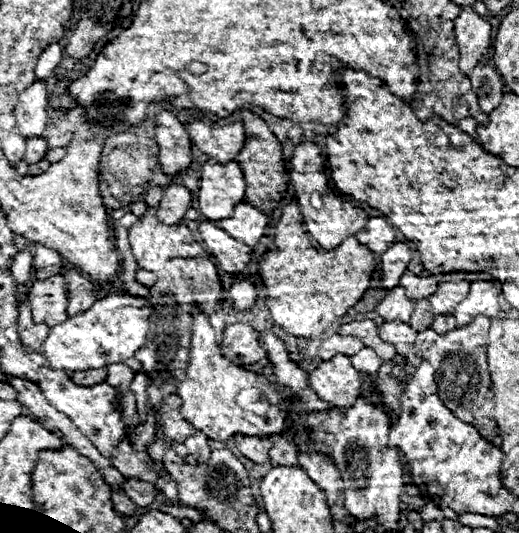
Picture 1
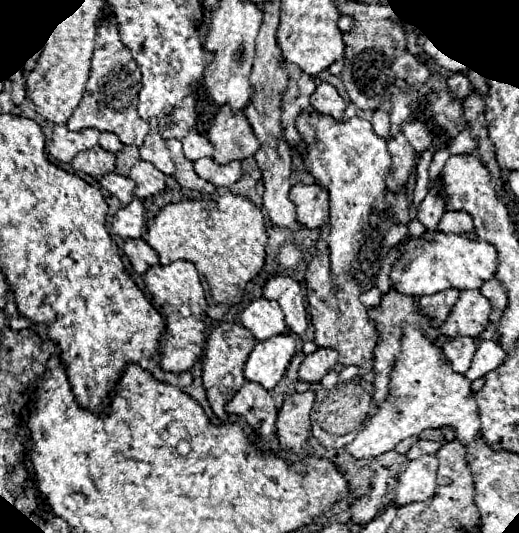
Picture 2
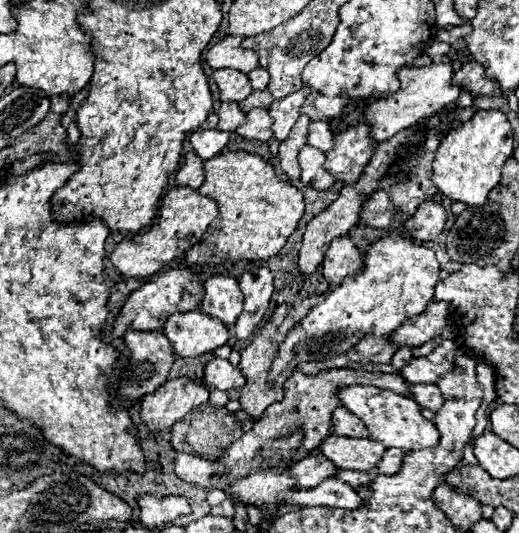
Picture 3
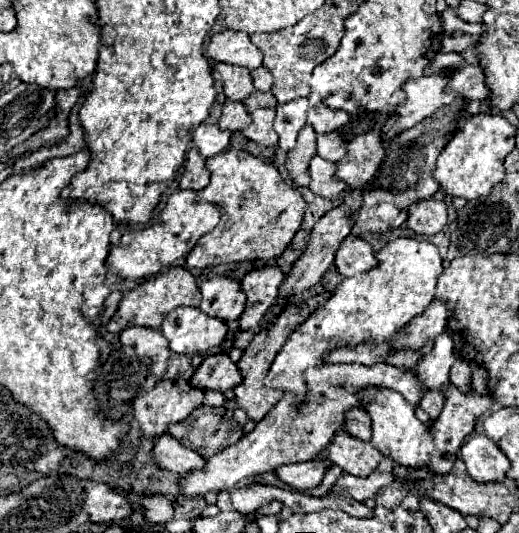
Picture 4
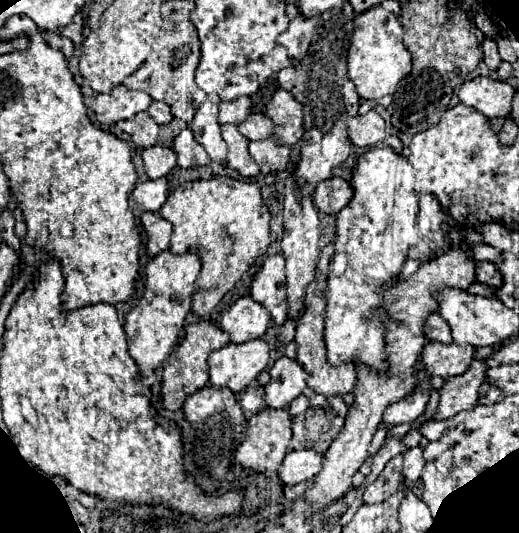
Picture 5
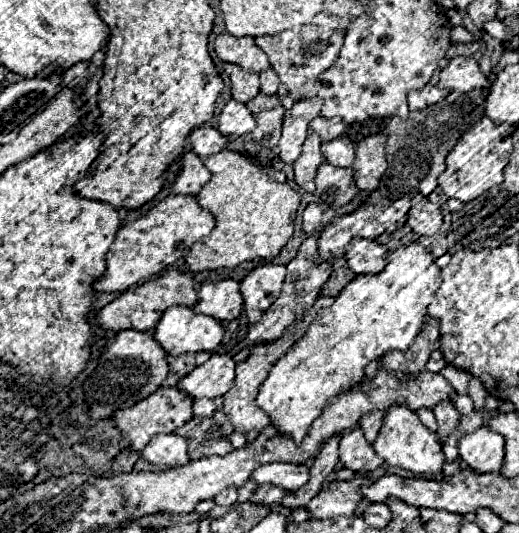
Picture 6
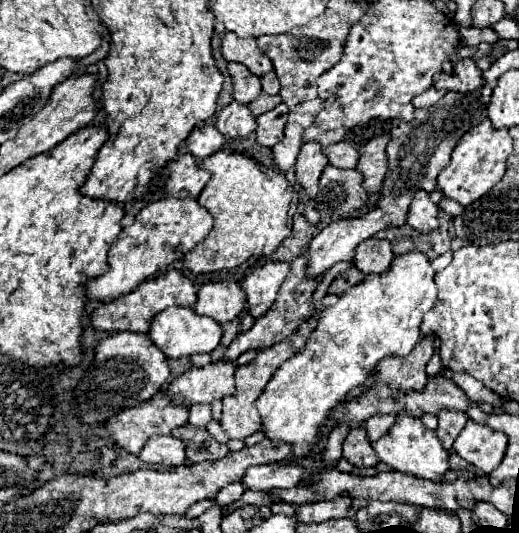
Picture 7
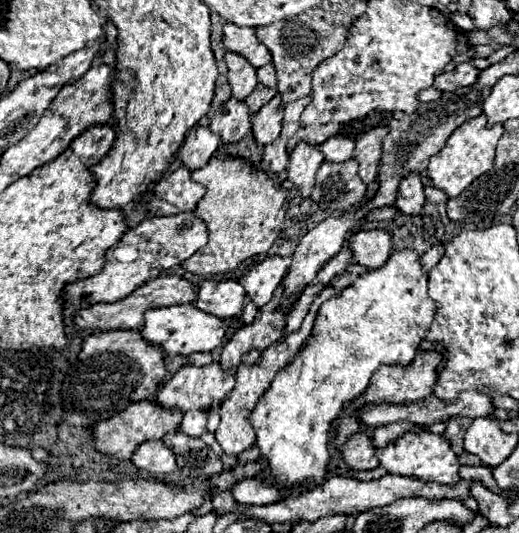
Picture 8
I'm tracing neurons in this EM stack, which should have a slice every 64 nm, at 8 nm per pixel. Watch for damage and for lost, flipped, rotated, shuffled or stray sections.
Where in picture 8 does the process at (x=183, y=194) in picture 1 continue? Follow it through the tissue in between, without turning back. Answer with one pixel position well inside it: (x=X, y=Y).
(x=190, y=388)

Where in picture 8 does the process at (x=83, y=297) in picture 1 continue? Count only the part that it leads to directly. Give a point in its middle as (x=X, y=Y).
(x=383, y=435)

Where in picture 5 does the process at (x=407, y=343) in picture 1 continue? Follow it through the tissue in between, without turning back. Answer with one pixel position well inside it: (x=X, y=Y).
(x=206, y=128)

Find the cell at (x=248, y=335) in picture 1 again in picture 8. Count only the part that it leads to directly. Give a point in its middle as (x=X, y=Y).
(x=370, y=248)

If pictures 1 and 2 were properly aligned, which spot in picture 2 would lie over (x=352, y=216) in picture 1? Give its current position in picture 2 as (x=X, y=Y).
(x=155, y=281)

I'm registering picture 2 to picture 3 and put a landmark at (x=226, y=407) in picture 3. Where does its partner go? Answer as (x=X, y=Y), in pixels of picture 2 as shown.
(x=339, y=385)

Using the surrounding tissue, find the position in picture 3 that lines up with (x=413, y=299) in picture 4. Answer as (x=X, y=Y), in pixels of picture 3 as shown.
(x=409, y=306)

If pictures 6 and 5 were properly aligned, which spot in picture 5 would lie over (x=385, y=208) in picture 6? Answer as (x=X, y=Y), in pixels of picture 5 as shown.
(x=328, y=144)

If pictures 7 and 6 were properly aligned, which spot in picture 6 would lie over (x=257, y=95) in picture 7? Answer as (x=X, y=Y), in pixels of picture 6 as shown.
(x=257, y=95)

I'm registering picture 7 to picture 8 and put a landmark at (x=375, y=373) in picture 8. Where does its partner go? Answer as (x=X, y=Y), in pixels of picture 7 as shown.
(x=375, y=369)

